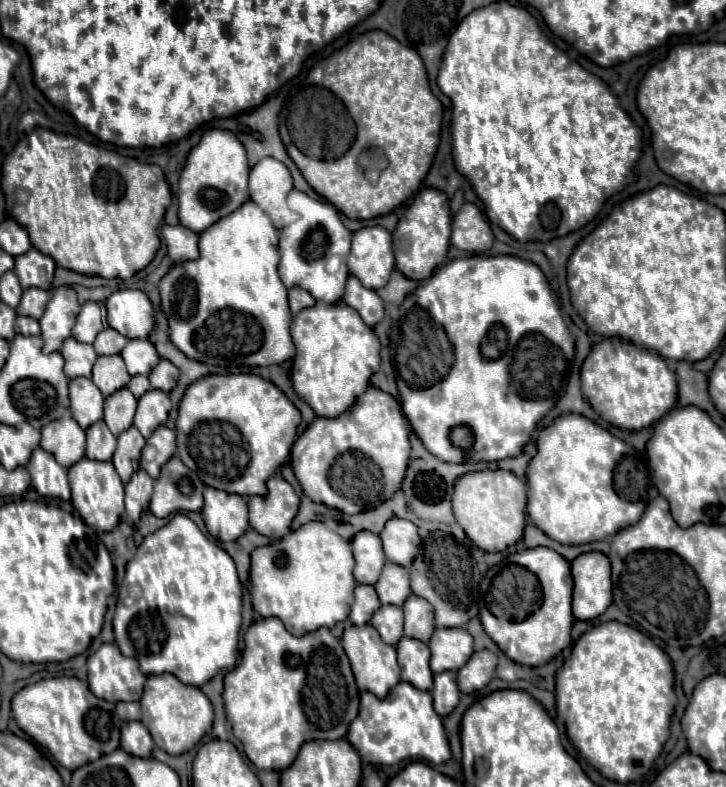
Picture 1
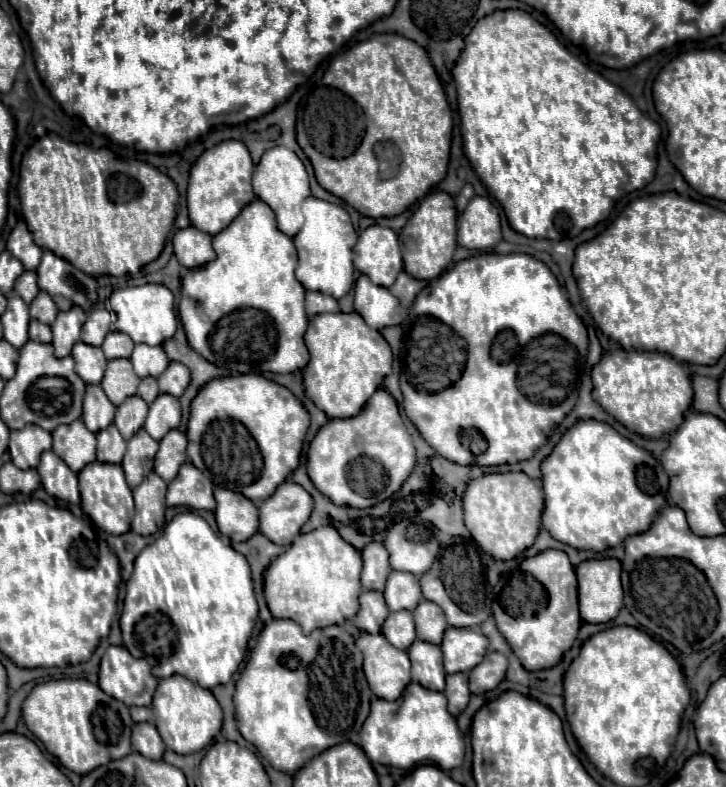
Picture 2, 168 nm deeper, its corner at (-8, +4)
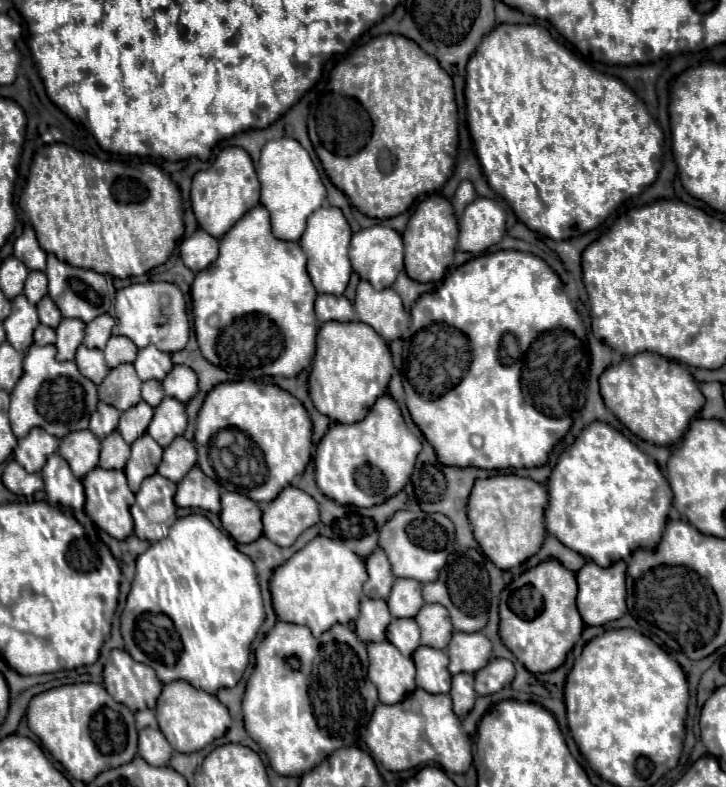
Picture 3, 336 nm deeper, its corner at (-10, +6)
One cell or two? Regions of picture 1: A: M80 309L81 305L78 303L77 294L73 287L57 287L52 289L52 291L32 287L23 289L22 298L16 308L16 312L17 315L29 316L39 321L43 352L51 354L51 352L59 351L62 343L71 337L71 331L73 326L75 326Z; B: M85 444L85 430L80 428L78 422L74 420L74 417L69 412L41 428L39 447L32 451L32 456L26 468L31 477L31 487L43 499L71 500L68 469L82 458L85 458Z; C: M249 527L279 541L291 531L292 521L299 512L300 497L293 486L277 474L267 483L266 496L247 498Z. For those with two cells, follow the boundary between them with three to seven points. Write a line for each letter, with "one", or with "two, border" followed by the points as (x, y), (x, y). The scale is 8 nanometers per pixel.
A: two, border (51, 291), (49, 300), (39, 320)
B: two, border (39, 447), (41, 446), (45, 449), (67, 469)
C: one

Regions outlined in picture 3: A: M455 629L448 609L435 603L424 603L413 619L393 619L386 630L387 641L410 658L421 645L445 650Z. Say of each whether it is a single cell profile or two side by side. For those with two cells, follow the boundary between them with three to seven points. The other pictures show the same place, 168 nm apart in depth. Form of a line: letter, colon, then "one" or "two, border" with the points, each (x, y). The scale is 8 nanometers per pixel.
A: two, border (414, 619), (419, 629), (421, 644)

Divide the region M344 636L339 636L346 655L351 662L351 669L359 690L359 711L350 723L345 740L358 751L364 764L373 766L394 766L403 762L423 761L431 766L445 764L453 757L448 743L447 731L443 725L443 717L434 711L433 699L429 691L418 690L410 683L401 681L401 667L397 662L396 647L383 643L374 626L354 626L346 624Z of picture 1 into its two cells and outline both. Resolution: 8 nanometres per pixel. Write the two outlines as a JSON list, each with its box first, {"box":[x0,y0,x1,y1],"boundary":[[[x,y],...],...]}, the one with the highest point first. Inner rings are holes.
[{"box":[339,624,401,700],"boundary":[[[346,624],[344,636],[339,636],[346,655],[351,662],[351,669],[359,693],[372,692],[379,700],[385,698],[392,687],[401,682],[401,667],[397,662],[396,647],[383,643],[374,626],[354,626]]]},{"box":[345,681,455,767],"boundary":[[[406,681],[398,682],[382,700],[372,692],[362,692],[358,716],[350,723],[345,740],[358,751],[364,764],[376,767],[392,767],[409,761],[423,761],[435,766],[445,764],[455,756],[450,751],[443,717],[434,711],[430,692],[418,690]]]}]

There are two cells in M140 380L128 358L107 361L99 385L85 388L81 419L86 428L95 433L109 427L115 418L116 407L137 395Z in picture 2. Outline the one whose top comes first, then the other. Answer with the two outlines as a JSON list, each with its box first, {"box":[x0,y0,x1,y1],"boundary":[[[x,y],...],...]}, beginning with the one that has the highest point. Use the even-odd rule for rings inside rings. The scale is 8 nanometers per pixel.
[{"box":[99,358,140,407],"boundary":[[[113,358],[107,361],[104,377],[99,385],[102,386],[107,399],[118,407],[130,396],[137,395],[140,380],[128,358]]]},{"box":[81,385,116,432],"boundary":[[[87,385],[81,419],[90,432],[99,432],[109,427],[113,423],[115,412],[116,405],[107,399],[102,386]]]}]

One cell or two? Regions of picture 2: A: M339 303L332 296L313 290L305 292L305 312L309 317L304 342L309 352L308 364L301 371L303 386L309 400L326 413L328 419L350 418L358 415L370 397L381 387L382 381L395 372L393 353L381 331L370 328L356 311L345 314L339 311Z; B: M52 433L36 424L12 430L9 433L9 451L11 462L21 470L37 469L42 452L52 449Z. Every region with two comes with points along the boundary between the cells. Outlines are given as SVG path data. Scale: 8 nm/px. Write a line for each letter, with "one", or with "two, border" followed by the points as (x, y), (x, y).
A: two, border (338, 311), (320, 312), (309, 317)
B: one

